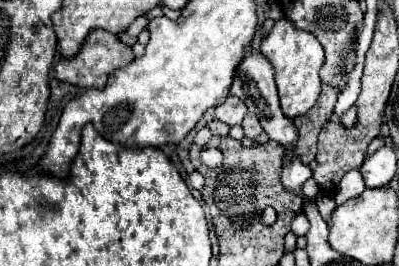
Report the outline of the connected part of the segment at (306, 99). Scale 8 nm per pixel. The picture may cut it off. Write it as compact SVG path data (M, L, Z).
M287 18L275 22L273 30L261 42L261 54L273 64L275 68L275 82L279 88L281 110L287 118L295 118L305 114L321 94L321 80L319 68L325 62L323 46L311 36L311 32L295 28L295 24Z

